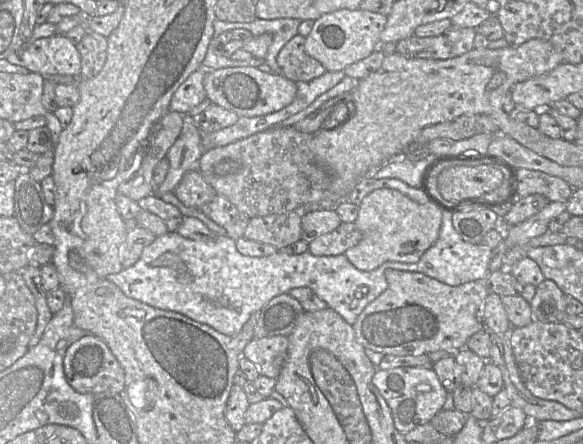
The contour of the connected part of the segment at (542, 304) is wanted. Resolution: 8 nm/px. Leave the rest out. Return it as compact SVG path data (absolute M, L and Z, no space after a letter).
M542 281L536 287L536 293L529 303L533 321L561 323L566 315L565 296L554 281Z

